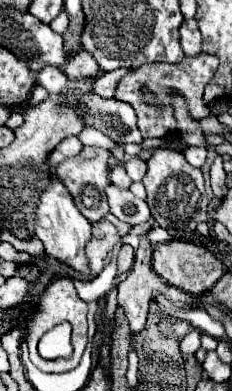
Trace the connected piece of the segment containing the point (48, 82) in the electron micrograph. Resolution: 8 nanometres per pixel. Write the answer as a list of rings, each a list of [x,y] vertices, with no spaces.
[[[45,66],[37,76],[37,84],[41,84],[49,94],[55,94],[55,90],[63,90],[63,86],[67,86],[67,78],[57,66]]]

